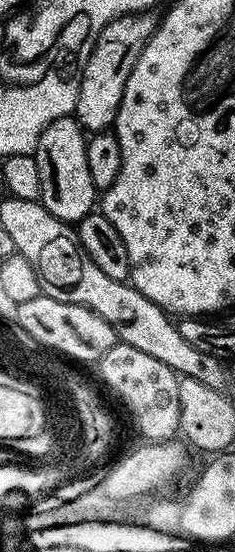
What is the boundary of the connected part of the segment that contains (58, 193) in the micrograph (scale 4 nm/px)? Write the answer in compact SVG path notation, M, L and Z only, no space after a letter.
M73 116L61 117L44 127L32 154L40 171L40 202L56 219L67 223L80 222L96 209L96 190L88 172L87 140Z

